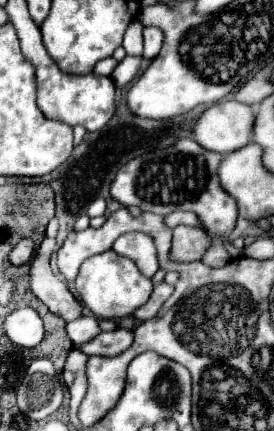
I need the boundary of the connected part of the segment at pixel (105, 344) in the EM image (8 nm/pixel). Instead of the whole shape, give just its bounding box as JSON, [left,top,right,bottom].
[76,328,132,356]

